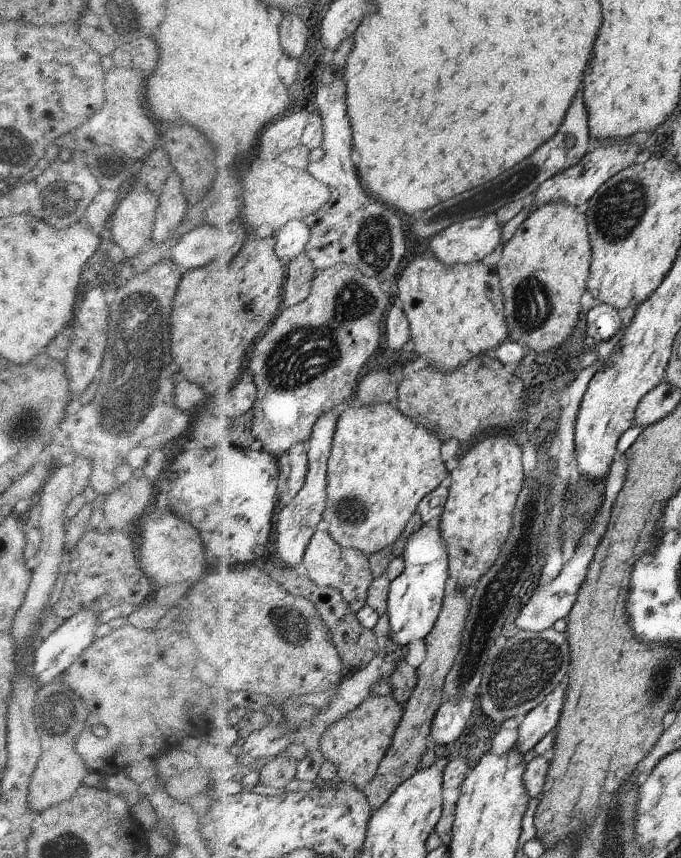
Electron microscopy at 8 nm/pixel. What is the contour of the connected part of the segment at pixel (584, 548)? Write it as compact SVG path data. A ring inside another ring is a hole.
M622 454L620 461L611 464L609 468L607 481L605 482L605 500L602 502L590 528L577 544L574 555L562 566L562 570L550 584L536 587L533 595L520 608L520 612L516 616L516 624L514 624L516 628L514 630L540 632L553 627L554 622L559 618L567 618L567 614L577 599L580 587L586 578L589 564L592 562L597 546L603 539L609 518L611 517L611 508L615 503L616 497L619 495L620 489L623 487L626 471L627 461L625 460L625 454Z

